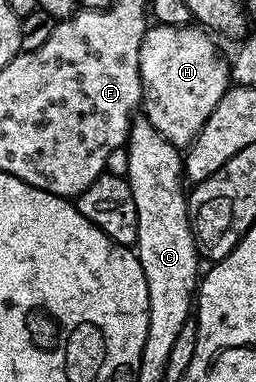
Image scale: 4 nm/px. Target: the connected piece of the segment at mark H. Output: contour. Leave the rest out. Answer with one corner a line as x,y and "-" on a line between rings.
158,23
147,26
140,45
144,118
179,149
194,142
204,121
216,109
216,101
224,97
232,83
227,60
222,60
213,41
211,32
198,25

